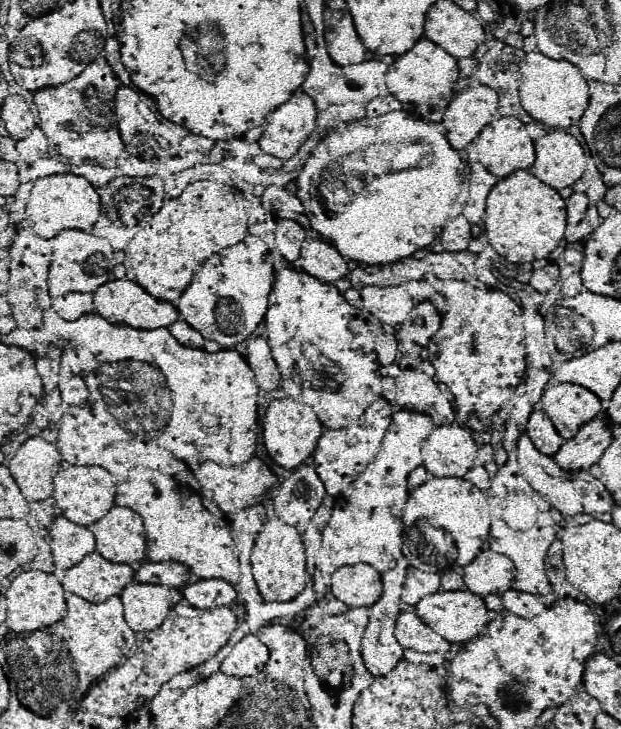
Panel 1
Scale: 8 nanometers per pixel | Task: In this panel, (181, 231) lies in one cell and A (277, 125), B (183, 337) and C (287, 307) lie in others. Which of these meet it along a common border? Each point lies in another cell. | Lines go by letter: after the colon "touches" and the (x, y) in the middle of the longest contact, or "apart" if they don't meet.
A: apart
B: apart
C: apart

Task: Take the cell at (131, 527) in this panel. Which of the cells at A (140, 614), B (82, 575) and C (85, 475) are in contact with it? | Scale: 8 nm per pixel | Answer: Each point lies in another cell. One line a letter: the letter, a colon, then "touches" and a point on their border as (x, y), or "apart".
A: apart
B: touches (104, 557)
C: touches (101, 516)

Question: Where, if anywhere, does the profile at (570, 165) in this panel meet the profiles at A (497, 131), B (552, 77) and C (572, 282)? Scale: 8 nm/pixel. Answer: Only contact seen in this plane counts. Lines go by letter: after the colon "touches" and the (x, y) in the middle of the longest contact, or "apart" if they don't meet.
A: touches (535, 156)
B: touches (557, 127)
C: apart

